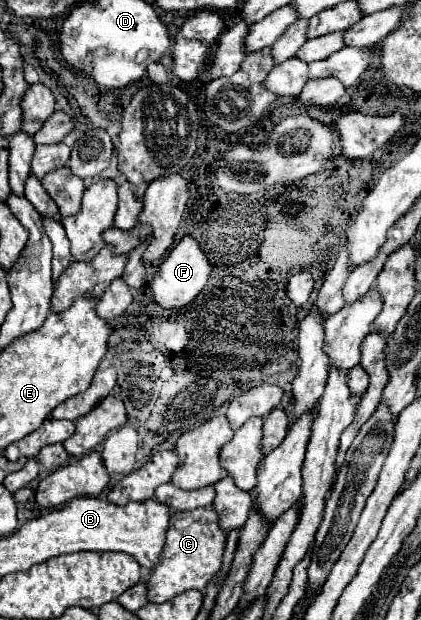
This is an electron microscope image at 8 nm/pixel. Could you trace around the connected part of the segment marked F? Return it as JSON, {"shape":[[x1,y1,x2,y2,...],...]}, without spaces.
{"shape":[[185,235,181,243,167,255,167,259,159,265,155,279,151,281,153,297,197,297,209,281,213,265,207,253,201,249,199,241,193,235]]}

